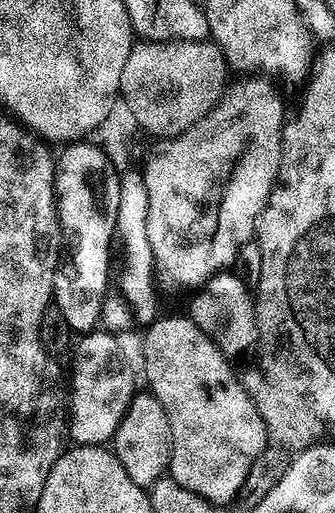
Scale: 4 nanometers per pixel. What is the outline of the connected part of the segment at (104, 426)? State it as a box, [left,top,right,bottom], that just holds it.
[67,328,136,447]

